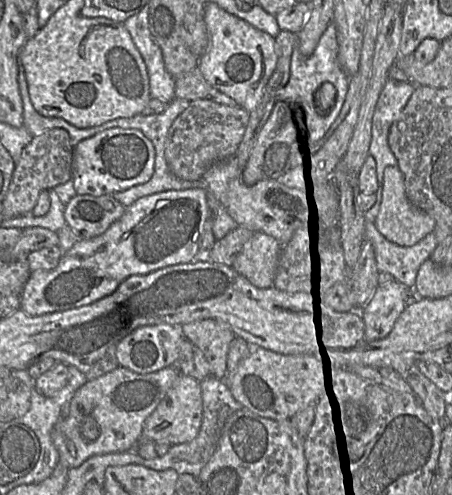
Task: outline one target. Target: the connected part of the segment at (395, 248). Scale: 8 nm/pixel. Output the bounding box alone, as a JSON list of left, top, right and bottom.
[366,190,436,287]

